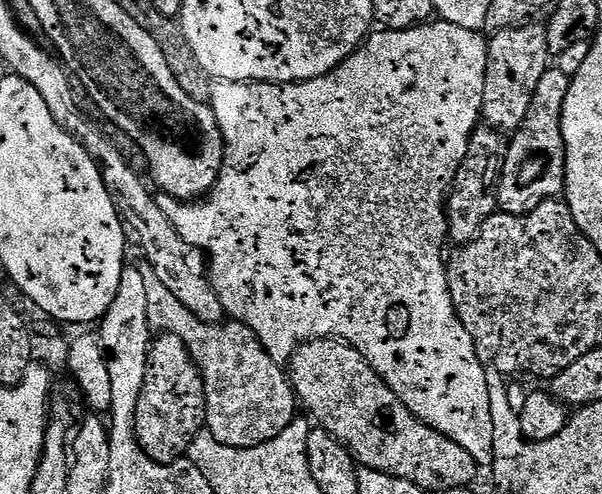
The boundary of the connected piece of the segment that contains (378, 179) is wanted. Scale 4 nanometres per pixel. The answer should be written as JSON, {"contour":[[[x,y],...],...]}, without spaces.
{"contour":[[[439,19],[433,20],[431,23],[414,25],[411,29],[384,29],[383,31],[376,32],[373,32],[371,36],[365,40],[364,44],[361,45],[360,48],[355,49],[355,51],[334,71],[330,71],[318,79],[291,81],[288,85],[282,85],[275,81],[216,81],[215,84],[213,84],[214,87],[212,89],[210,104],[214,111],[214,115],[218,119],[220,133],[224,137],[224,166],[220,172],[220,177],[217,178],[216,184],[212,186],[210,192],[203,199],[182,203],[177,197],[160,195],[156,197],[156,202],[158,203],[158,207],[162,207],[162,215],[166,215],[166,219],[170,219],[170,223],[174,223],[174,231],[178,231],[178,235],[182,235],[182,239],[186,239],[188,245],[193,245],[196,250],[203,251],[206,254],[207,260],[210,262],[210,280],[212,282],[212,287],[215,289],[218,299],[222,303],[225,314],[227,314],[231,320],[241,321],[243,325],[250,327],[250,331],[254,331],[254,335],[262,343],[262,347],[266,351],[266,355],[270,355],[270,359],[274,359],[284,367],[291,362],[292,356],[296,354],[297,347],[303,345],[305,341],[319,341],[321,339],[343,341],[345,345],[352,346],[352,348],[356,349],[364,356],[368,361],[368,364],[372,366],[373,371],[391,387],[394,391],[394,395],[402,401],[404,406],[407,407],[419,421],[426,423],[434,431],[438,431],[444,435],[446,439],[452,439],[454,443],[458,443],[458,447],[464,447],[466,451],[470,451],[470,455],[475,459],[477,466],[488,467],[492,464],[494,431],[492,420],[490,419],[490,395],[488,394],[488,384],[486,383],[486,375],[484,374],[486,366],[478,359],[474,343],[470,339],[466,327],[458,319],[456,308],[450,299],[446,253],[444,257],[444,245],[446,246],[446,242],[448,241],[446,194],[452,187],[452,180],[458,171],[458,167],[462,163],[462,159],[466,159],[466,147],[470,143],[473,133],[476,132],[482,121],[484,80],[486,79],[486,63],[488,62],[488,41],[486,40],[486,37],[483,37],[485,35],[483,32],[467,29],[466,27],[458,27],[454,23],[441,21]]]}

